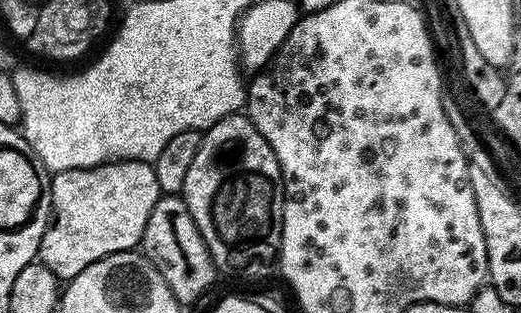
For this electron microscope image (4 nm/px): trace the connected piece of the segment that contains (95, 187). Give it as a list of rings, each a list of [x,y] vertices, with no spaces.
[[[109,161],[88,169],[70,169],[51,178],[51,221],[39,244],[37,260],[53,275],[70,279],[89,263],[114,253],[130,253],[142,242],[145,223],[160,199],[154,164]]]

